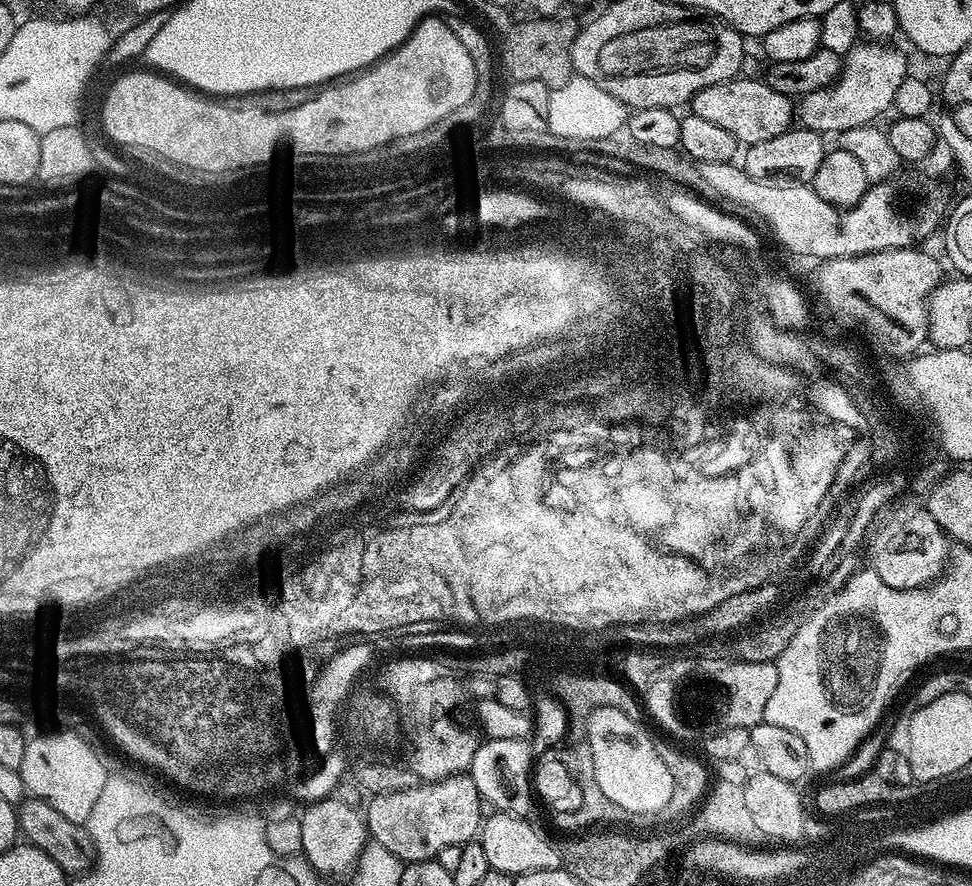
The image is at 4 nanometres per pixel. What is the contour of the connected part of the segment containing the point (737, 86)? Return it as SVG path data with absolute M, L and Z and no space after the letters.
M744 79L727 80L698 90L690 101L691 115L706 118L706 122L718 122L722 130L730 130L736 141L744 146L766 142L766 138L789 131L793 123L791 120L794 120L793 101L783 92L774 90L763 79Z

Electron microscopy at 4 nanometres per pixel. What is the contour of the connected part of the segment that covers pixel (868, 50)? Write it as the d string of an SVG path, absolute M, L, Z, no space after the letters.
M856 42L843 57L840 77L827 90L809 92L798 102L799 123L809 131L839 134L846 129L867 127L880 114L894 106L893 98L910 68L894 48L876 42Z

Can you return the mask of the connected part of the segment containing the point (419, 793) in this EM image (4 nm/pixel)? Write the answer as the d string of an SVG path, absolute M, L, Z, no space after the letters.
M464 774L420 782L414 789L373 795L368 801L369 837L401 862L430 860L439 857L442 850L467 845L479 833L482 823L482 797Z

